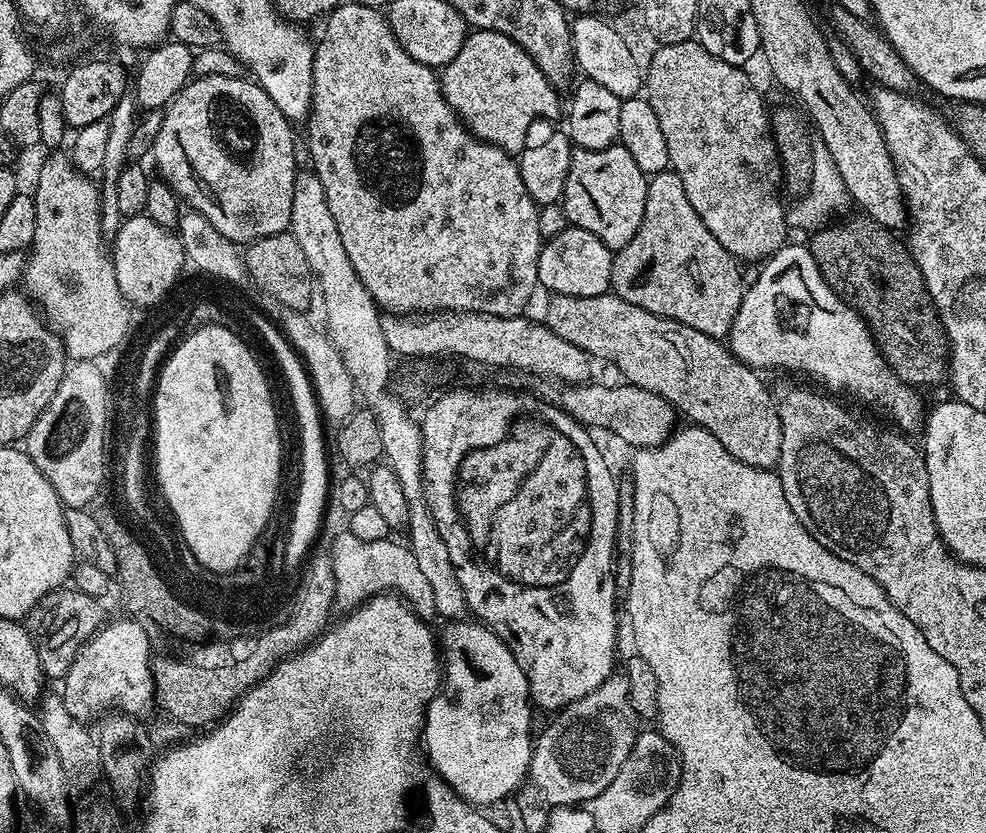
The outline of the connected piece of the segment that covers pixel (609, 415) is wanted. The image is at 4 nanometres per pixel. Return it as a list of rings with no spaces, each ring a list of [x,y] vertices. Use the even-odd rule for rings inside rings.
[[[544,382],[538,389],[538,395],[541,400],[561,408],[567,416],[574,417],[589,429],[605,428],[606,431],[613,432],[622,443],[629,444],[632,450],[657,448],[677,431],[678,413],[670,402],[666,402],[666,398],[627,382],[619,382],[613,388],[608,384],[588,383]]]

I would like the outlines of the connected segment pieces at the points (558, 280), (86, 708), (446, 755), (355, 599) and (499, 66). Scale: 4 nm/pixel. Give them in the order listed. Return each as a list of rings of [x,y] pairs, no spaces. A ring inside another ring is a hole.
[[[568,227],[562,234],[543,241],[538,258],[539,287],[552,296],[569,296],[570,298],[594,298],[612,287],[613,249],[607,248],[590,230]]]
[[[123,618],[105,623],[100,631],[93,634],[85,644],[80,647],[70,670],[64,675],[62,681],[62,695],[65,708],[75,719],[83,722],[92,722],[113,710],[124,714],[137,714],[144,712],[154,704],[156,687],[152,681],[152,662],[154,651],[148,645],[150,635],[135,618]]]
[[[457,619],[445,623],[444,633],[438,636],[442,649],[442,687],[428,703],[424,714],[422,735],[432,748],[432,757],[440,771],[459,789],[461,798],[473,806],[496,804],[504,800],[508,792],[519,793],[521,784],[528,779],[528,767],[532,764],[534,728],[532,732],[533,705],[528,695],[528,679],[522,674],[522,666],[500,637],[483,622]]]
[[[341,530],[332,540],[330,555],[332,569],[334,570],[334,586],[336,587],[335,607],[337,609],[351,610],[359,608],[365,600],[381,594],[395,594],[403,598],[416,612],[421,620],[428,622],[431,617],[437,615],[434,604],[434,593],[430,588],[429,580],[421,573],[417,559],[414,558],[409,545],[401,542],[395,544],[395,539],[379,540],[378,542],[362,542],[362,538],[354,538],[354,534],[347,530]]]
[[[472,30],[450,63],[439,73],[440,89],[465,128],[478,140],[498,146],[509,154],[519,154],[529,143],[528,131],[539,116],[561,115],[562,100],[542,70],[506,34]]]

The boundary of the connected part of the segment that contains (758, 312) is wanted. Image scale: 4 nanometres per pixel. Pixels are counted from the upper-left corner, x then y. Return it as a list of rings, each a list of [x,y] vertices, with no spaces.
[[[793,242],[785,243],[783,248],[780,248],[772,256],[768,257],[767,260],[763,261],[761,268],[764,269],[757,274],[756,281],[754,281],[753,284],[751,281],[751,283],[745,287],[740,309],[734,318],[732,329],[729,330],[726,337],[727,347],[730,349],[732,355],[737,356],[737,358],[740,359],[742,363],[748,365],[749,368],[757,370],[765,370],[764,368],[785,368],[788,372],[805,372],[810,379],[817,380],[818,383],[825,384],[828,388],[833,388],[833,390],[828,389],[833,393],[848,392],[864,402],[881,401],[894,416],[895,420],[901,425],[898,425],[901,429],[916,427],[922,420],[922,410],[924,408],[921,396],[915,393],[917,391],[911,385],[905,384],[904,381],[899,379],[895,372],[892,371],[892,368],[886,363],[884,356],[881,355],[880,349],[876,345],[876,337],[873,336],[869,324],[822,278],[822,274],[818,270],[818,262],[814,262],[814,258],[812,257],[811,247],[804,245],[803,248],[800,244],[792,243]]]

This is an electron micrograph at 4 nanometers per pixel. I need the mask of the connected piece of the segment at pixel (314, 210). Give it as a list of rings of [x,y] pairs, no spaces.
[[[302,170],[296,175],[289,227],[306,256],[313,279],[317,282],[318,294],[320,292],[322,296],[325,331],[341,354],[357,395],[366,399],[386,394],[394,356],[382,334],[381,311],[369,291],[362,286],[353,263],[347,257],[337,223],[330,214],[321,180],[311,171]]]

